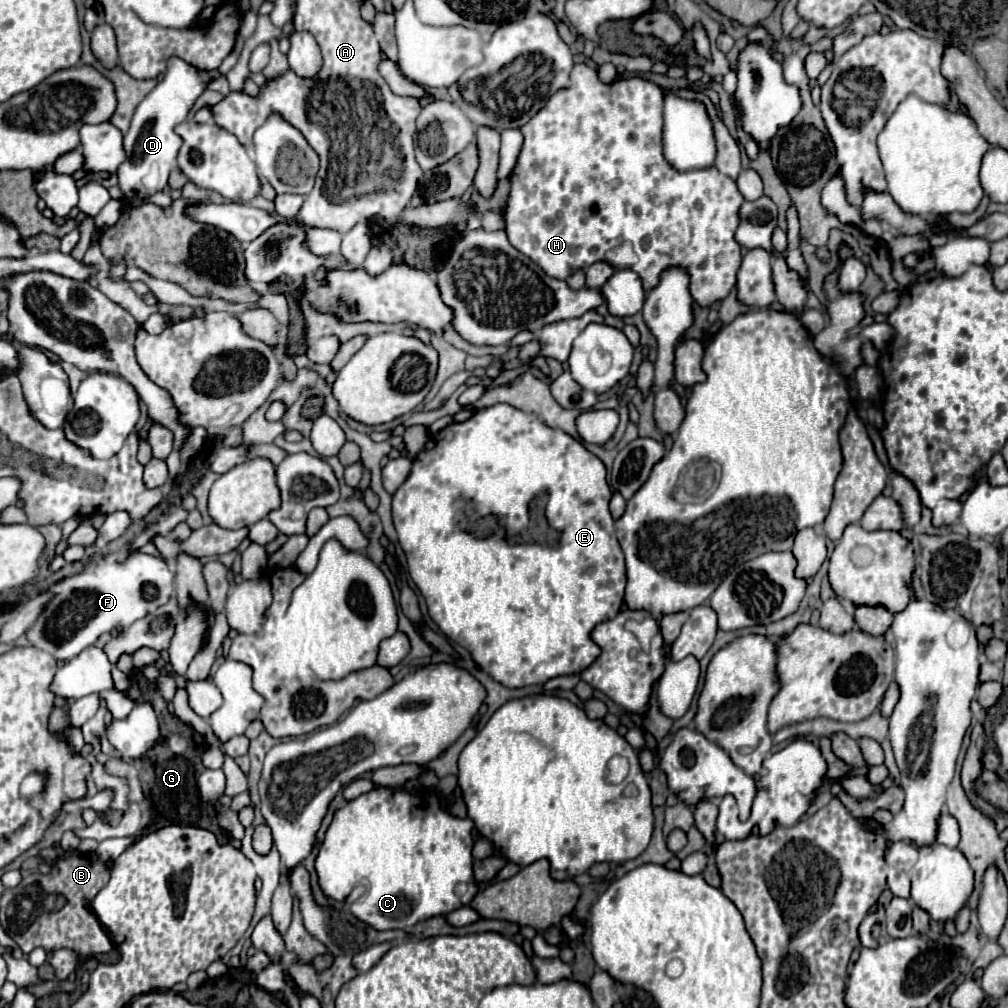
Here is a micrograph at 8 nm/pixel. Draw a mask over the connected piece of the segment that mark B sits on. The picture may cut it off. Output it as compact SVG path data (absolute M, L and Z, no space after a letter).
M69 851L63 857L59 857L53 865L49 875L41 875L41 873L31 873L27 879L23 879L15 889L7 889L1 897L1 917L7 921L5 909L7 905L25 893L27 885L39 885L45 893L55 893L55 895L63 895L65 897L65 905L59 911L51 911L51 913L41 913L35 915L35 919L31 921L31 925L23 931L23 933L15 933L17 945L21 947L21 951L27 955L31 953L35 947L43 947L45 951L57 951L61 947L69 947L73 949L77 955L99 955L99 953L109 953L111 951L111 941L109 935L105 933L103 925L99 923L99 919L95 917L93 909L89 907L91 901L95 899L95 895L99 893L99 889L103 889L109 881L109 865L103 863L95 853L81 853L81 851Z

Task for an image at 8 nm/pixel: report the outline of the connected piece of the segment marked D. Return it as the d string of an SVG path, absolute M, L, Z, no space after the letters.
M177 57L169 59L163 81L159 81L159 85L139 103L123 139L127 159L117 169L123 205L129 205L131 199L147 199L167 187L167 177L177 165L177 151L181 147L181 139L175 135L173 127L187 117L193 101L205 91L205 83L211 77L219 77L219 71L197 71Z

